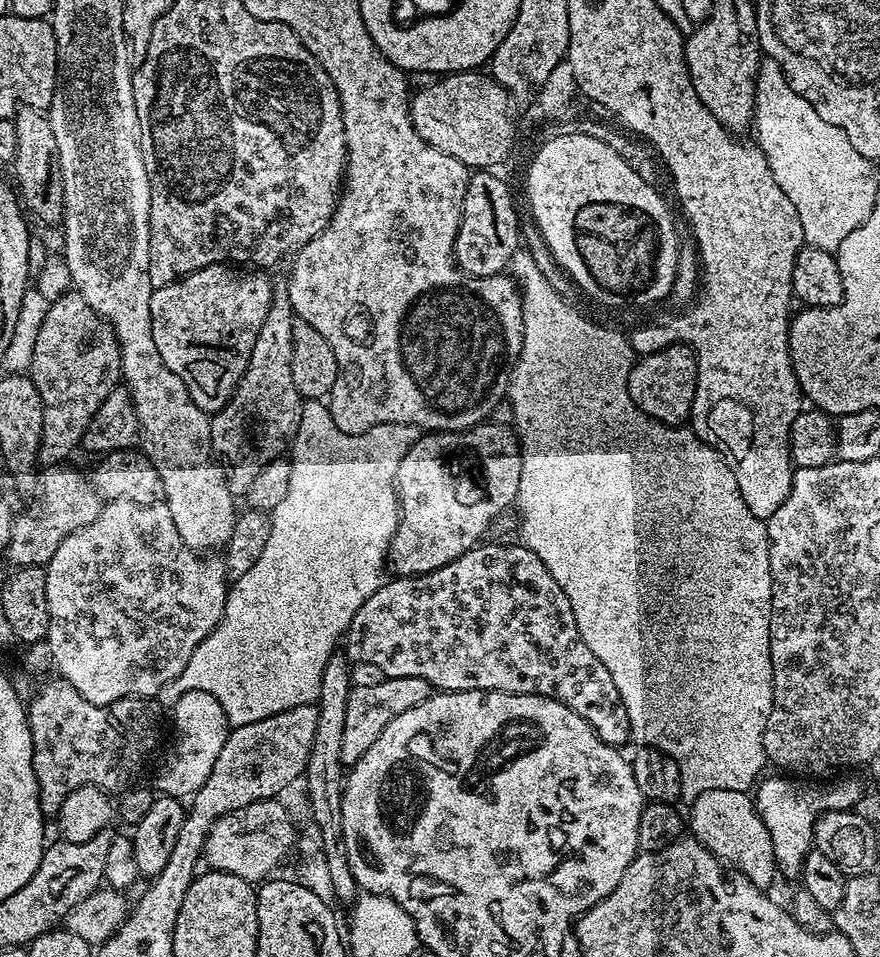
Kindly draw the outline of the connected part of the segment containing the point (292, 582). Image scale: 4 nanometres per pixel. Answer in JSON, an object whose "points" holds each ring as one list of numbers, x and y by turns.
{"points":[[304,400,302,418,290,445,290,486,286,486,286,498,270,513,272,525,266,550,229,587,218,626,190,654,186,670,162,686,158,697,161,705,174,706,182,694,202,690,218,698,229,725,240,727,294,706,311,704,319,697,322,670,337,651,336,643,341,643,362,602,386,583,386,557,400,521,400,505,396,502,398,462,408,452,409,441,380,444,380,434,380,428,357,436,346,434,334,426,327,403]]}

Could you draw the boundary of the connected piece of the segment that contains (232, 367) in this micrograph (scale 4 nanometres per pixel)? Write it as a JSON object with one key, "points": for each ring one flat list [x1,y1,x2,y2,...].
{"points":[[211,264,182,276,172,284,155,289,150,298,150,318,154,346,158,346,158,354,162,354,162,362,186,386,192,401,209,414,215,414,226,406,226,402,234,393,246,366,250,362,250,354,254,350,254,342,258,338,258,330,262,330,262,322,266,322,266,310,272,301,273,281,267,280,260,270,245,270,240,266,228,264]]}

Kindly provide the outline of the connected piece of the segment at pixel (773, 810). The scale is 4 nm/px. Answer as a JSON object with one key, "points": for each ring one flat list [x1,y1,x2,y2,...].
{"points":[[776,774,764,780,754,791,756,812,762,818,774,846,777,869,792,878,799,877,804,856,813,851,812,835,821,812,846,812,857,807,864,784,856,774,836,774,831,778,789,778]]}

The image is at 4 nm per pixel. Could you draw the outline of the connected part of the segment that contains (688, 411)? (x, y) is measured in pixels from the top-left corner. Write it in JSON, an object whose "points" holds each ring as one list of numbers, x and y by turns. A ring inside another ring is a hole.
{"points":[[671,344,649,356,639,357,626,377,634,406,651,420,673,426,683,425,691,417,697,378,696,355,687,344]]}

